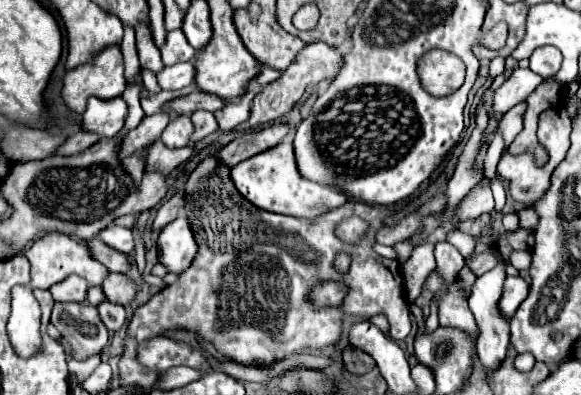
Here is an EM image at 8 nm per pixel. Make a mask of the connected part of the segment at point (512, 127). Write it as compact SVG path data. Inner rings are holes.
M518 103L518 105L514 105L508 113L504 113L504 115L498 119L496 131L504 137L504 147L508 147L508 145L514 141L516 133L520 133L524 109L526 109L526 103Z

